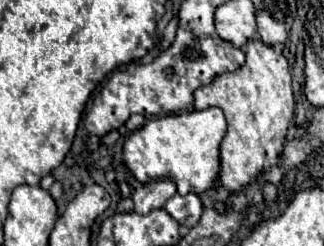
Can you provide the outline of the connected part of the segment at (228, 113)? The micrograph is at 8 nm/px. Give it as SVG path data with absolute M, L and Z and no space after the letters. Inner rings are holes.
M249 40L243 48L247 62L235 74L217 76L211 86L195 90L195 110L217 106L225 112L227 134L219 146L219 176L215 188L223 186L233 194L245 190L253 180L281 162L287 128L293 120L293 90L287 58L279 48L265 46L261 40Z

